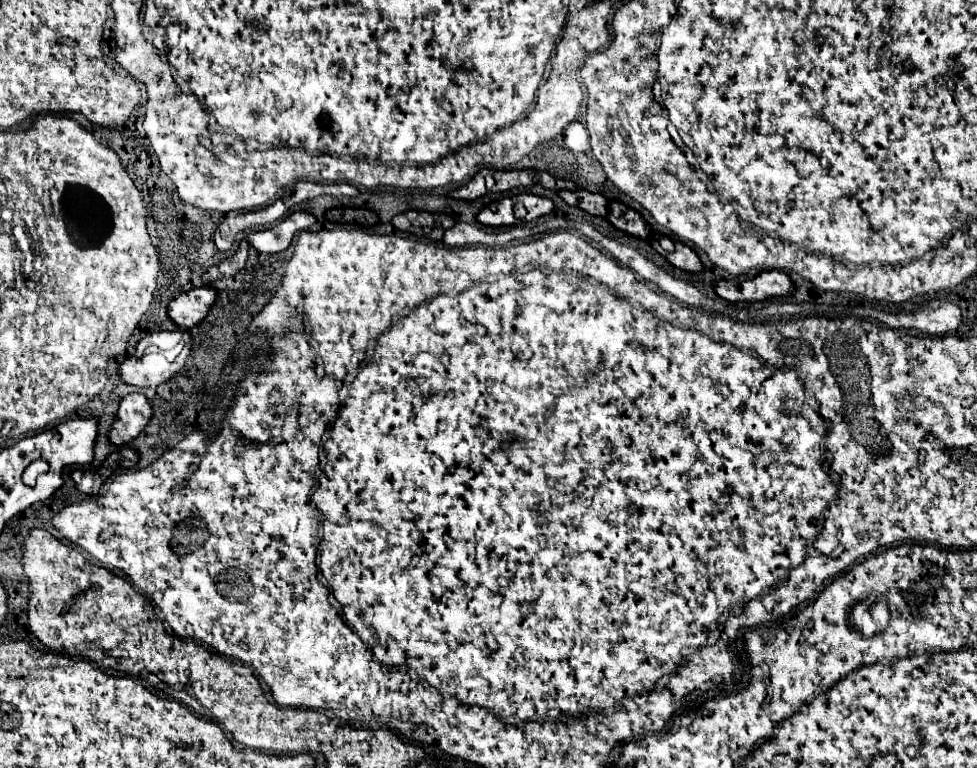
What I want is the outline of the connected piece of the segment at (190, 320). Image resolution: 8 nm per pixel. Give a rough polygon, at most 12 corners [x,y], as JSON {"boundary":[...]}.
{"boundary":[[194,288],[168,304],[168,316],[190,330],[208,316],[218,290]]}

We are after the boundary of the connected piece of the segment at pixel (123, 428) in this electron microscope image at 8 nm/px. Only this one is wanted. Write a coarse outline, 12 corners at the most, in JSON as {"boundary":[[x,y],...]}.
{"boundary":[[144,394],[120,402],[110,442],[124,446],[152,420],[152,402]]}

